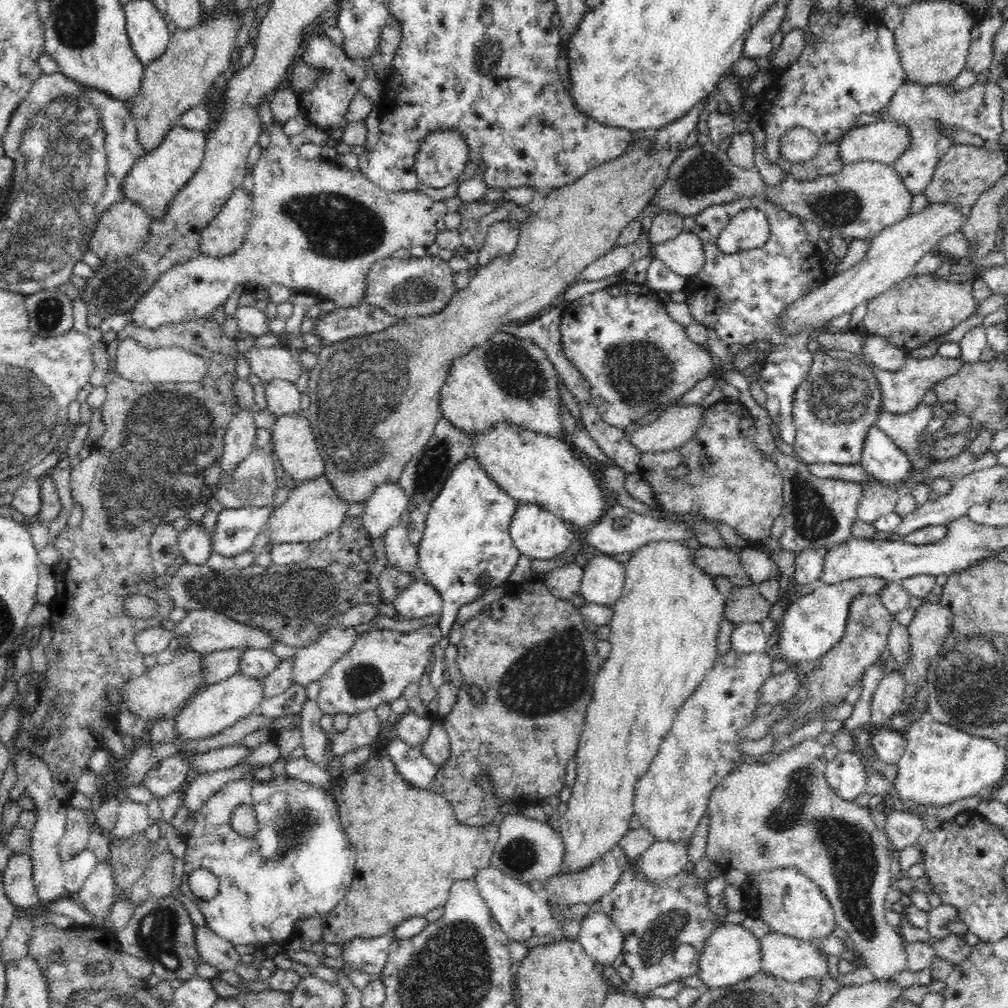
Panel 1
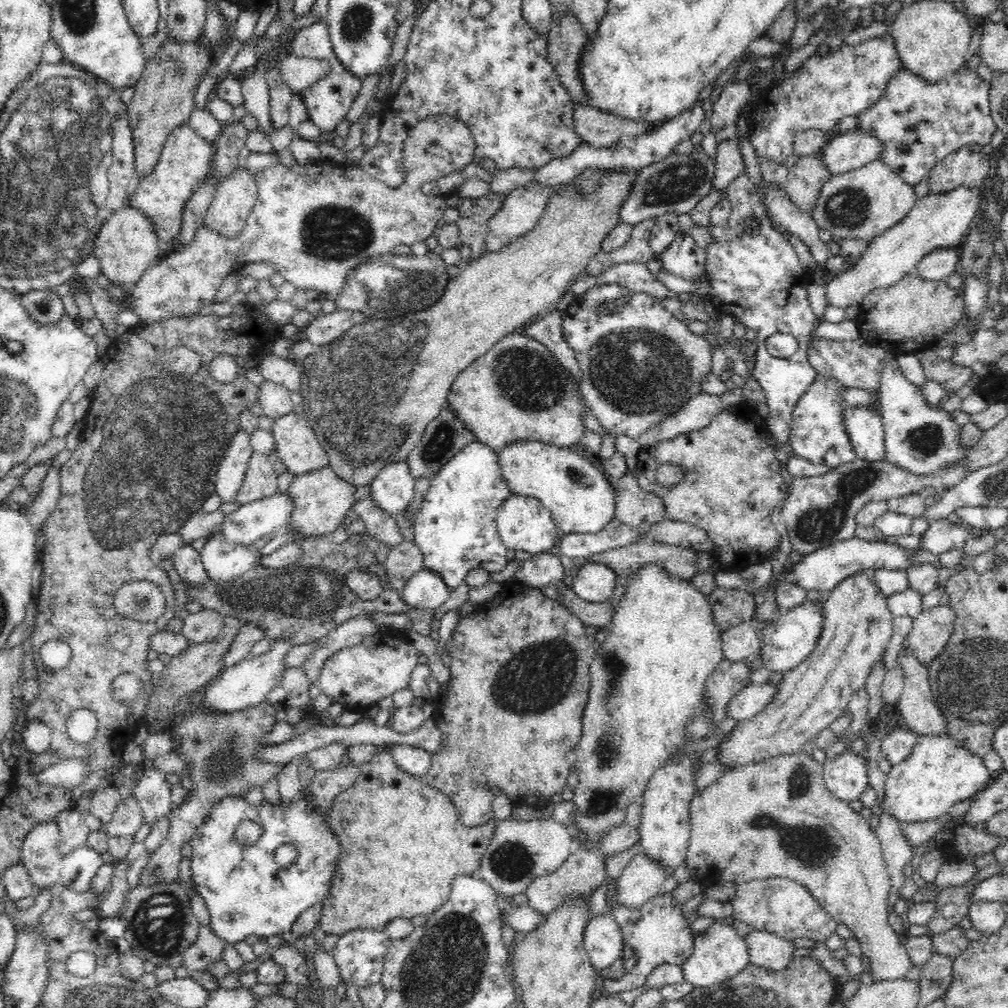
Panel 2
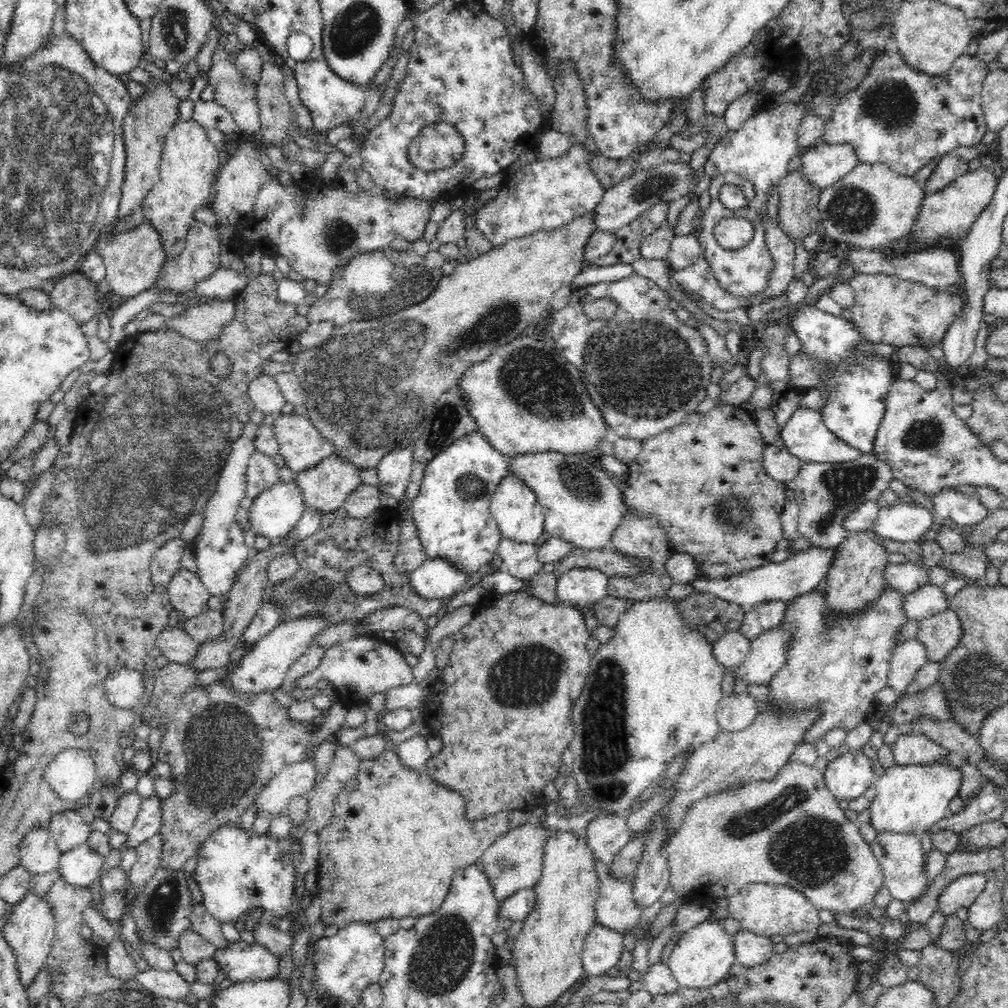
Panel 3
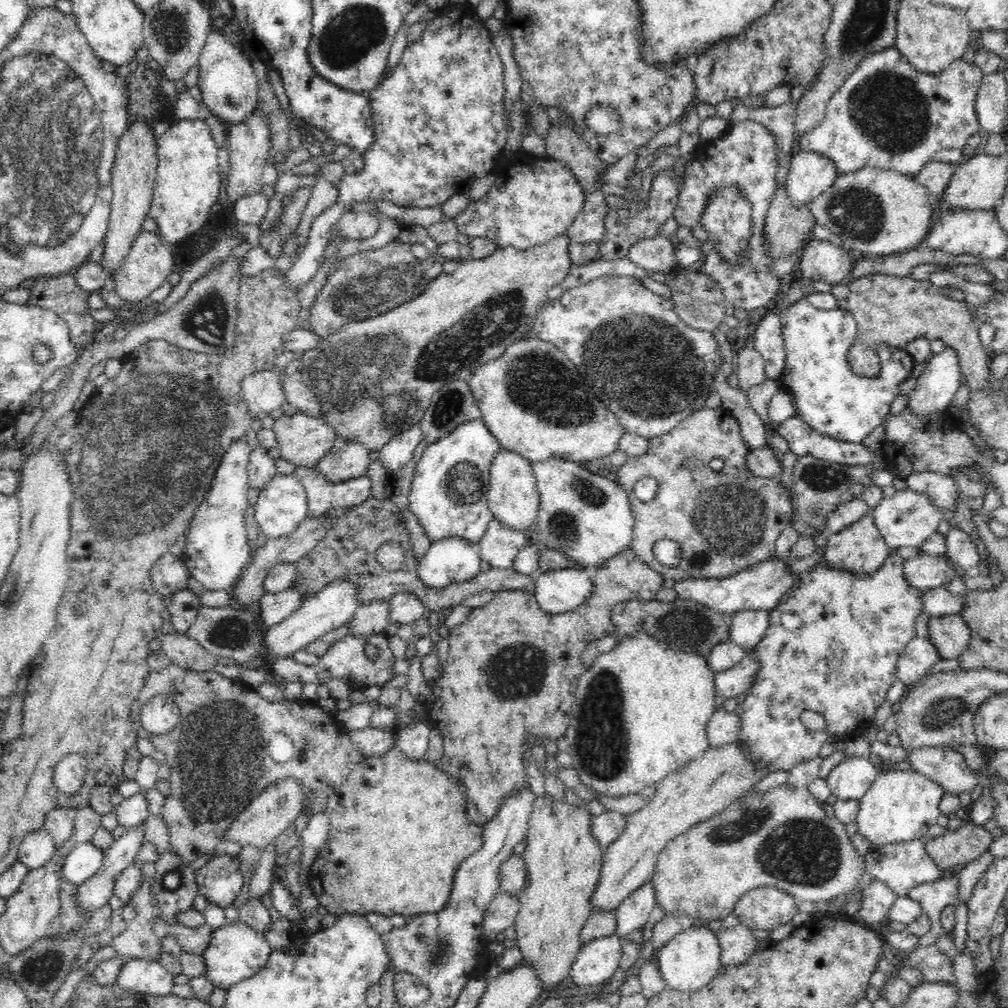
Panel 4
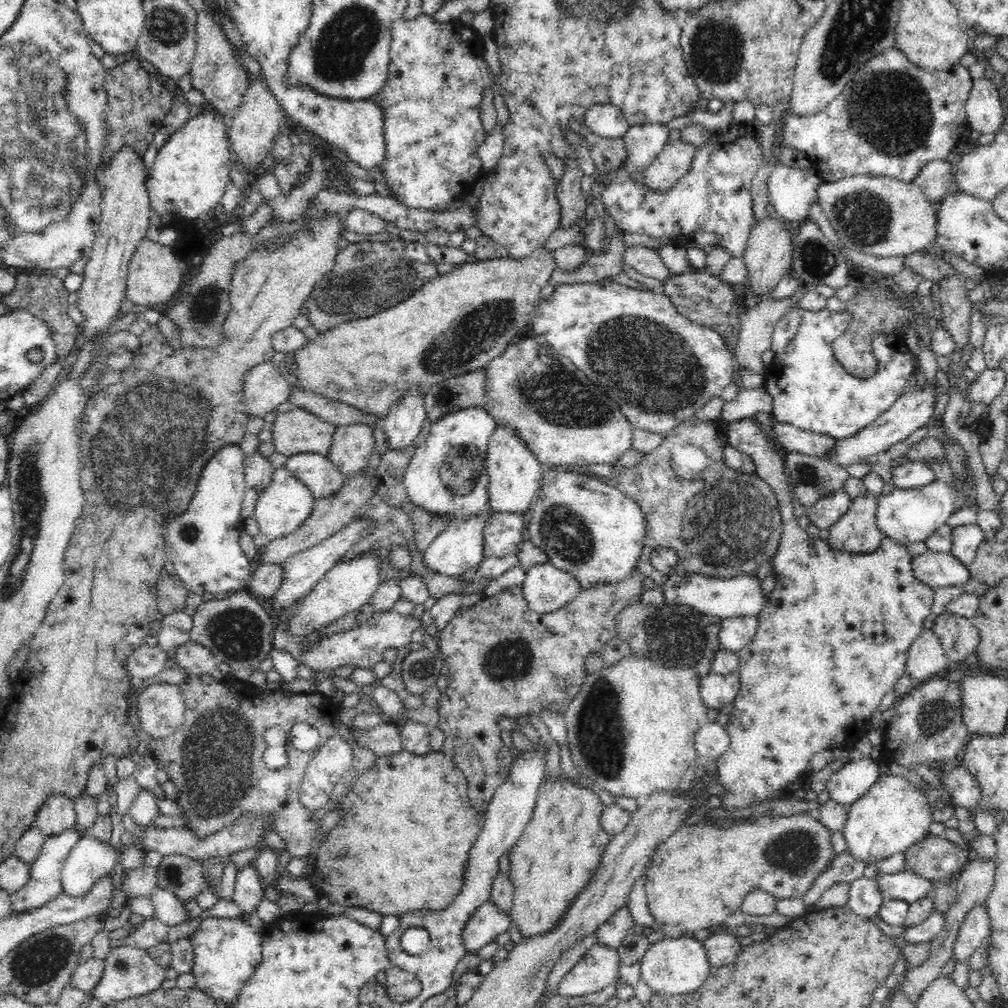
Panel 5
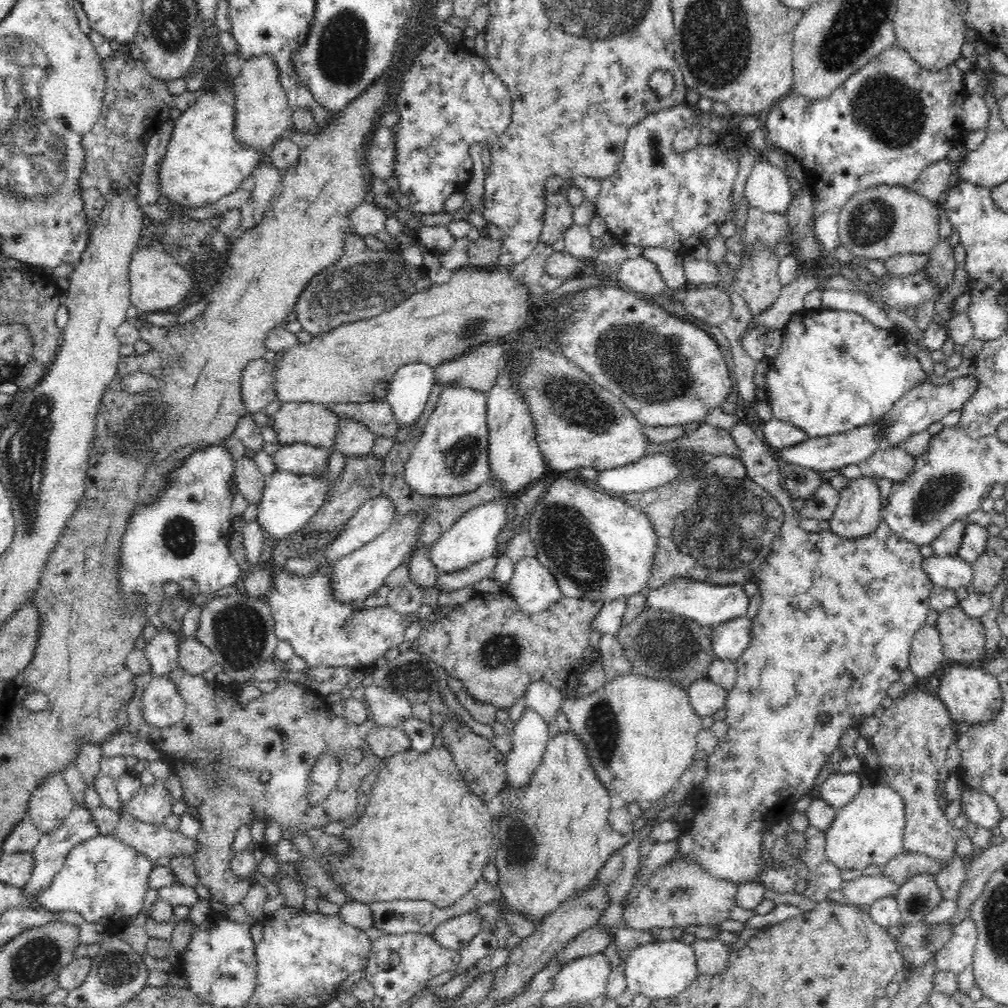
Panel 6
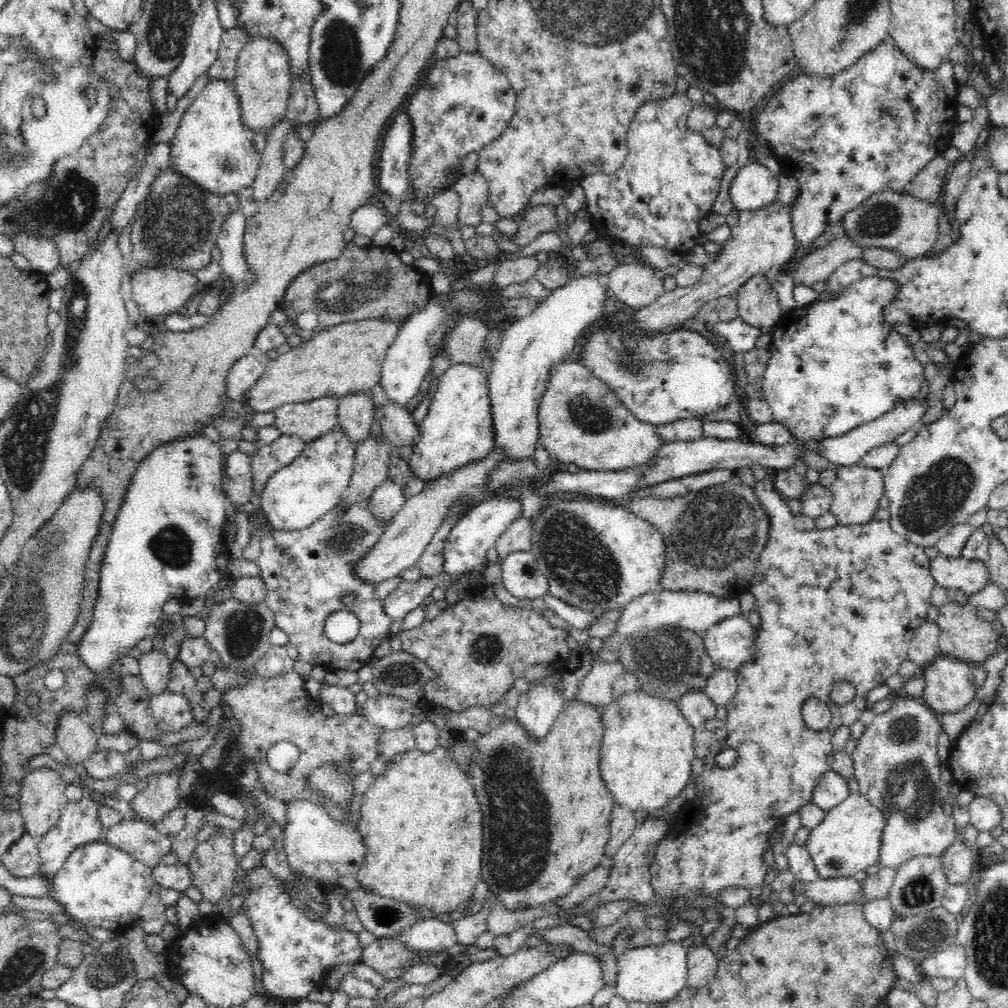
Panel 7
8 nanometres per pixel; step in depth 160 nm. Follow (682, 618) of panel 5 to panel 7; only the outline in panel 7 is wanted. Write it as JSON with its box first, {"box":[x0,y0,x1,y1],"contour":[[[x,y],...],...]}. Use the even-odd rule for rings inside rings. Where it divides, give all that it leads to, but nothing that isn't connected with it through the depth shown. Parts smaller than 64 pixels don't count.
{"box":[617,626,717,700],"contour":[[[676,626],[640,630],[628,636],[628,640],[624,640],[622,647],[619,647],[617,651],[619,662],[625,671],[630,672],[639,681],[640,688],[646,695],[678,700],[688,692],[704,690],[712,672],[717,670],[706,653],[704,635],[705,631],[694,632]],[[672,678],[674,682],[670,682]]]}

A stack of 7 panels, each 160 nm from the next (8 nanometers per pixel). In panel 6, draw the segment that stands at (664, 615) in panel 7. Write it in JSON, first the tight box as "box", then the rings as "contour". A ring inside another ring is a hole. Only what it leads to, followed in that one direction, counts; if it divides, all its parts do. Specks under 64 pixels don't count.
{"box":[645,578,748,626],"contour":[[[674,578],[657,589],[646,590],[645,609],[655,608],[662,612],[674,612],[702,626],[712,626],[746,617],[748,596],[740,584],[708,584],[693,578]]]}

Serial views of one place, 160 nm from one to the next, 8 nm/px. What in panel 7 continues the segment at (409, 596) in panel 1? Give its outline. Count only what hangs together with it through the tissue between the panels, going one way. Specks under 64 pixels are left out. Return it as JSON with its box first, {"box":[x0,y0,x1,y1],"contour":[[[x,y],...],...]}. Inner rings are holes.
{"box":[443,492,522,576],"contour":[[[498,492],[468,509],[464,516],[454,524],[454,528],[446,540],[443,572],[454,576],[482,566],[486,560],[486,552],[490,548],[495,548],[497,538],[511,526],[511,522],[515,518],[521,516],[522,504],[520,501],[520,499],[505,498]]]}

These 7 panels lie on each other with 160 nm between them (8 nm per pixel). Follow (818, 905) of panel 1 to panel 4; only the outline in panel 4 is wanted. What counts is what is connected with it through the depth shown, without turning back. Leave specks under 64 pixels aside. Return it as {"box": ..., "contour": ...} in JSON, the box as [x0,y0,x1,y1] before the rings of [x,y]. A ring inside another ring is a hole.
{"box":[734,886,799,931],"contour":[[[762,886],[746,892],[734,908],[742,925],[750,931],[772,931],[778,926],[792,922],[799,913],[798,901],[783,890]]]}

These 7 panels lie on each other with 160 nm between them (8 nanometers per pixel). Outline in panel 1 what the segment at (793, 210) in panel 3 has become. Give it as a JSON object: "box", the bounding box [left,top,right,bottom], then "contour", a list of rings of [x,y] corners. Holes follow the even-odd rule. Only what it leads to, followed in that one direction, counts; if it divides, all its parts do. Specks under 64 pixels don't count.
{"box":[788,141,844,182],"contour":[[[834,141],[821,145],[814,158],[794,163],[788,173],[792,179],[805,182],[841,172],[844,165],[839,155],[838,143]]]}

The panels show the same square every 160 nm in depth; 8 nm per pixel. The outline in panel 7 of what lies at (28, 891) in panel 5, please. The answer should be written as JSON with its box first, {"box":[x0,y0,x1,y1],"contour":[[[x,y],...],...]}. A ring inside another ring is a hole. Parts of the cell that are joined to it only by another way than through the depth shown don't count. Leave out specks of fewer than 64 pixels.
{"box":[38,798,105,875],"contour":[[[89,798],[68,803],[58,822],[38,839],[41,875],[55,875],[64,866],[68,856],[75,848],[101,840],[105,828],[100,820],[99,808],[97,802]]]}

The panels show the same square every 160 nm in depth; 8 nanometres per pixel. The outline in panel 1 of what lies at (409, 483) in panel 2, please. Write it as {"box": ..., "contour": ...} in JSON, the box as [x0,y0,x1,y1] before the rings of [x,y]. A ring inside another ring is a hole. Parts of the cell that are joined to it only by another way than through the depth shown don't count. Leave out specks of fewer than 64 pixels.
{"box":[361,481,410,538],"contour":[[[384,481],[379,484],[365,503],[361,514],[366,534],[382,538],[388,530],[405,522],[410,499],[398,482]]]}

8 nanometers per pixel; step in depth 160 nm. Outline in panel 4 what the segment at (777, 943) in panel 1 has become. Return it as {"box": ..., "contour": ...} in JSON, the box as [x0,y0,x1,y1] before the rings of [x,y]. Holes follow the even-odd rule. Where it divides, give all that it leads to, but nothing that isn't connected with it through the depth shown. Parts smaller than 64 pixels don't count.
{"box":[718,925,757,966],"contour":[[[738,925],[734,930],[718,932],[721,964],[738,966],[746,962],[756,951],[757,939],[747,926]]]}

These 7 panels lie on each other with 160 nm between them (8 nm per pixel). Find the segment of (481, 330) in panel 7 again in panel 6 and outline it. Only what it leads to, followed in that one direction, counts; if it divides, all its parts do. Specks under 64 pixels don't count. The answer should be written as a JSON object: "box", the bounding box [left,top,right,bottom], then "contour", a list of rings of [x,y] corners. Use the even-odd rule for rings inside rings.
{"box":[434,341,505,394],"contour":[[[486,341],[461,357],[439,364],[434,380],[443,388],[448,383],[462,383],[486,394],[495,383],[505,353],[496,341]]]}

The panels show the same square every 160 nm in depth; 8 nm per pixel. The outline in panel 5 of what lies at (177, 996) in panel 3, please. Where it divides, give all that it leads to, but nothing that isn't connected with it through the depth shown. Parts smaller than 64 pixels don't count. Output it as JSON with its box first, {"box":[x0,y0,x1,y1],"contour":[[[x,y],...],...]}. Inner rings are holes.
{"box":[87,946,165,1006],"contour":[[[134,946],[112,948],[107,953],[104,962],[105,967],[103,968],[102,978],[87,994],[91,993],[91,996],[103,1002],[105,1006],[152,992],[160,988],[162,981],[165,979],[165,969],[150,956],[147,950],[142,948],[134,948]]]}

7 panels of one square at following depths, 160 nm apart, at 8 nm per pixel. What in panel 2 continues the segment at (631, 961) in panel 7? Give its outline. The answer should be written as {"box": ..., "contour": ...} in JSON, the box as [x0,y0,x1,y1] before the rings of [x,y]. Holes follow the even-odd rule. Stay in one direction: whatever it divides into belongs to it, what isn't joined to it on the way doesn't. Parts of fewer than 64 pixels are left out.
{"box":[681,921,750,987],"contour":[[[715,921],[706,932],[696,935],[693,949],[681,968],[686,982],[696,987],[707,987],[728,980],[750,964],[749,948],[744,938],[738,936],[732,925]]]}

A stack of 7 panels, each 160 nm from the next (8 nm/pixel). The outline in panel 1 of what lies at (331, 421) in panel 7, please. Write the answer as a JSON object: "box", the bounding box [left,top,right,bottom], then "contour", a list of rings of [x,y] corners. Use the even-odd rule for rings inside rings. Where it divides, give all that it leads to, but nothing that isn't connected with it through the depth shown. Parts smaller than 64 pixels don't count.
{"box":[270,411,325,482],"contour":[[[297,411],[280,416],[277,418],[273,430],[270,430],[275,459],[282,465],[284,472],[286,471],[291,478],[298,482],[312,480],[325,474],[324,460],[318,450],[310,421],[304,414],[305,412],[303,411]]]}

